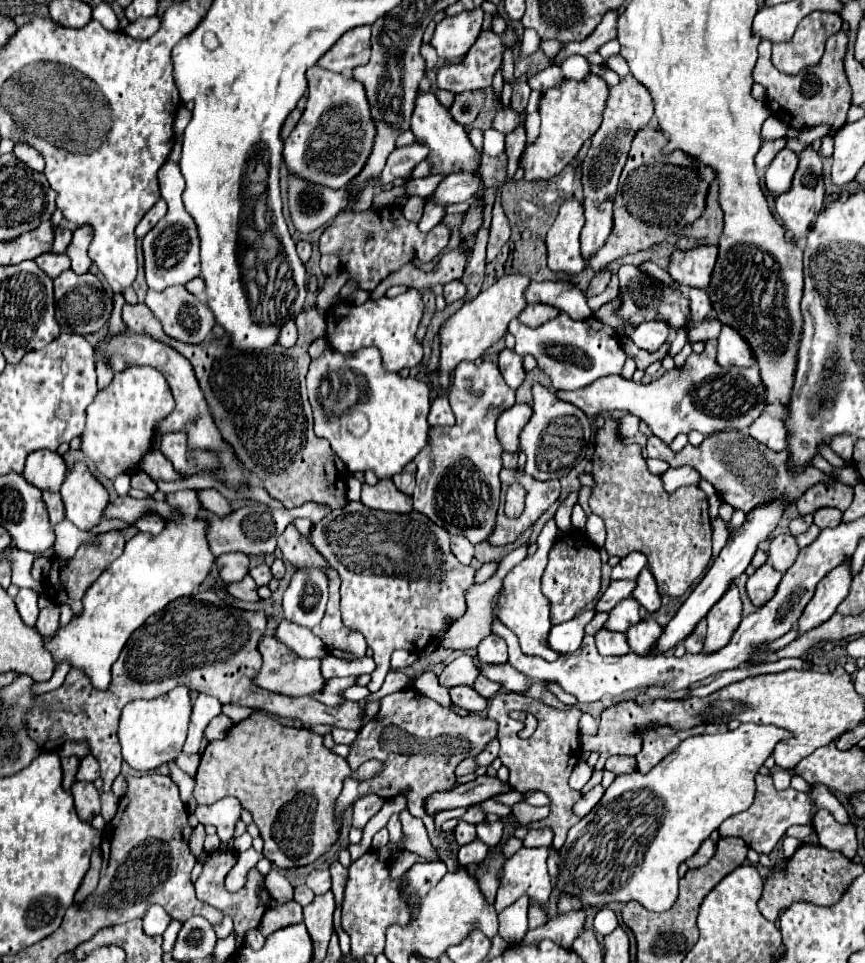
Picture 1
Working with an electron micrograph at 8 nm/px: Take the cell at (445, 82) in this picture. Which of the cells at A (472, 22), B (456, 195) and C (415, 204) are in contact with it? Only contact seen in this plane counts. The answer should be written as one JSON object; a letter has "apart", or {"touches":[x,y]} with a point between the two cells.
{"A":{"touches":[472,44]},"B":"apart","C":"apart"}

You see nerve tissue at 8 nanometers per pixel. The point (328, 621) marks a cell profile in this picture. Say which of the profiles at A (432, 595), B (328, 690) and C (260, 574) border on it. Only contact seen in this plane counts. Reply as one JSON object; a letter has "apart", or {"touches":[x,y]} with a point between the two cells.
{"A":{"touches":[341,612]},"B":"apart","C":"apart"}

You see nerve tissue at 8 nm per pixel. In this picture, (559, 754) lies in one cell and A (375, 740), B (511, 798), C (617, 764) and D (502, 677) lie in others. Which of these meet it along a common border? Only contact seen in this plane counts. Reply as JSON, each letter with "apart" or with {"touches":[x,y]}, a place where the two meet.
{"A":{"touches":[497,725]},"B":{"touches":[521,789]},"C":"apart","D":{"touches":[513,692]}}

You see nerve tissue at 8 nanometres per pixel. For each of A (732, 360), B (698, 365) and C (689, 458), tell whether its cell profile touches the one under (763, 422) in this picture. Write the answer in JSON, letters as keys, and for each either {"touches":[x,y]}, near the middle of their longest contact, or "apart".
{"A":"apart","B":{"touches":[751,422]},"C":{"touches":[763,444]}}

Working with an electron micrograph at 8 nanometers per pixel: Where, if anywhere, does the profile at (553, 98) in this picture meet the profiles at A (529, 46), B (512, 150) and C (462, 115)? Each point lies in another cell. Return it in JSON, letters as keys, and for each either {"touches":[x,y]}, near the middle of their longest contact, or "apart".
{"A":"apart","B":{"touches":[520,154]},"C":"apart"}

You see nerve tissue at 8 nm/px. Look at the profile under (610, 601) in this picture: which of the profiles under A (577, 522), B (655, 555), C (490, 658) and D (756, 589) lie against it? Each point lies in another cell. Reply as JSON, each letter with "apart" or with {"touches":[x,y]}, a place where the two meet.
{"A":"apart","B":"apart","C":"apart","D":"apart"}

